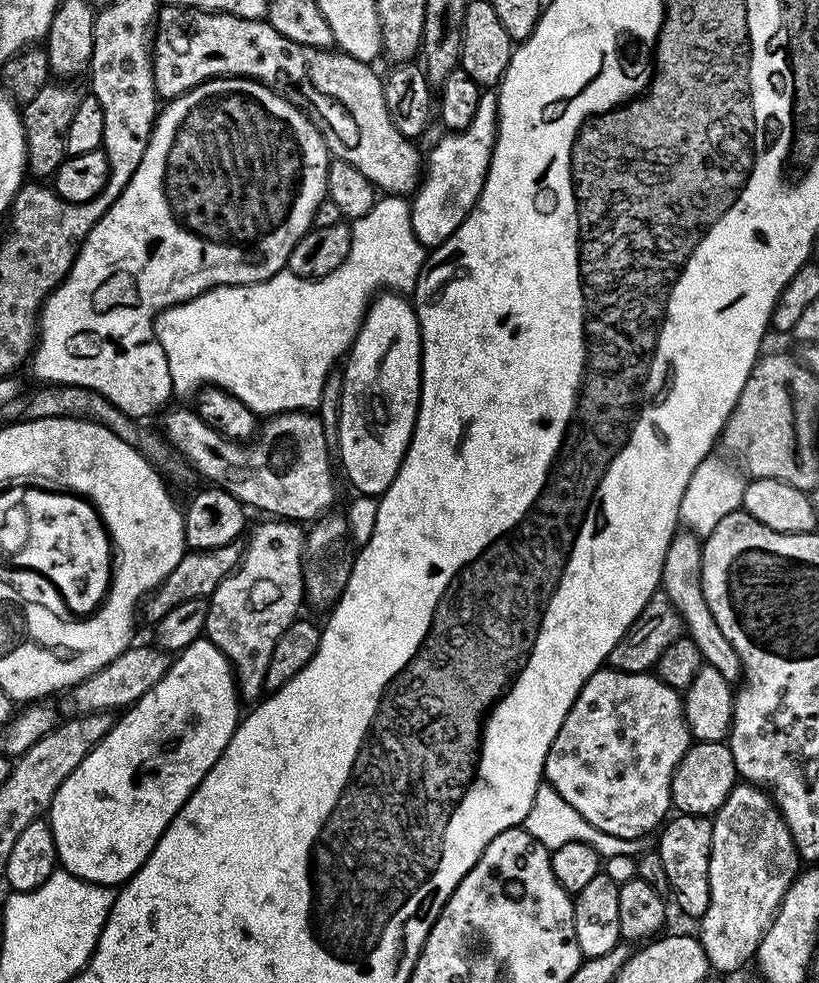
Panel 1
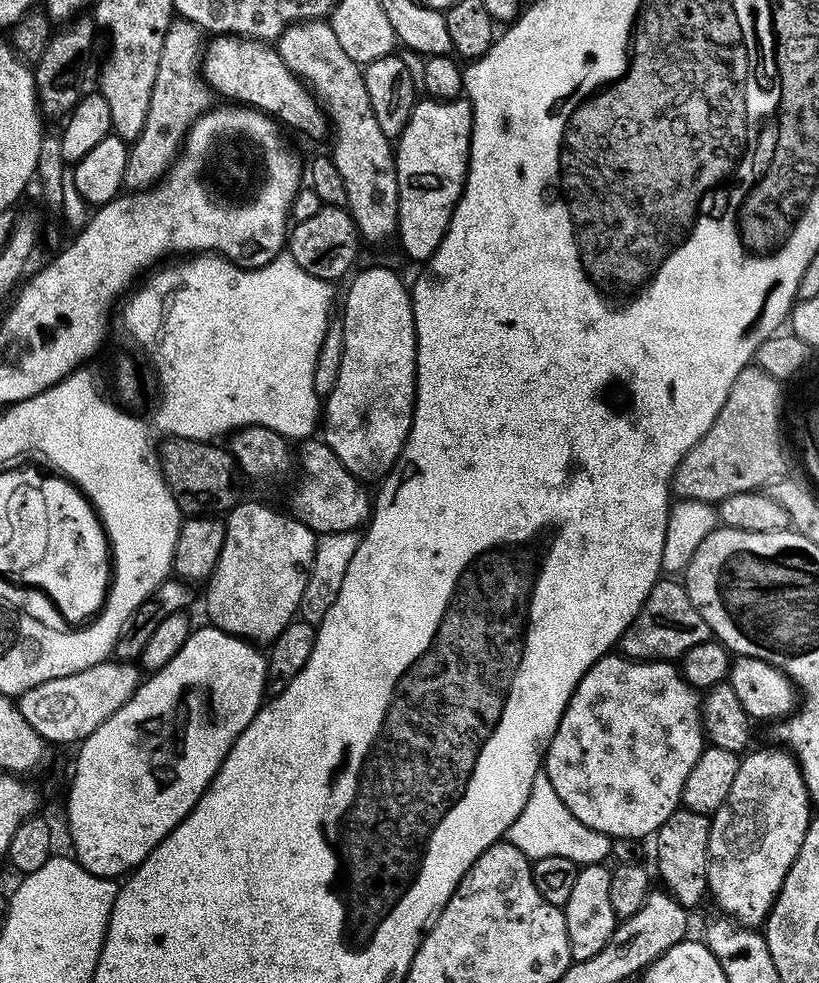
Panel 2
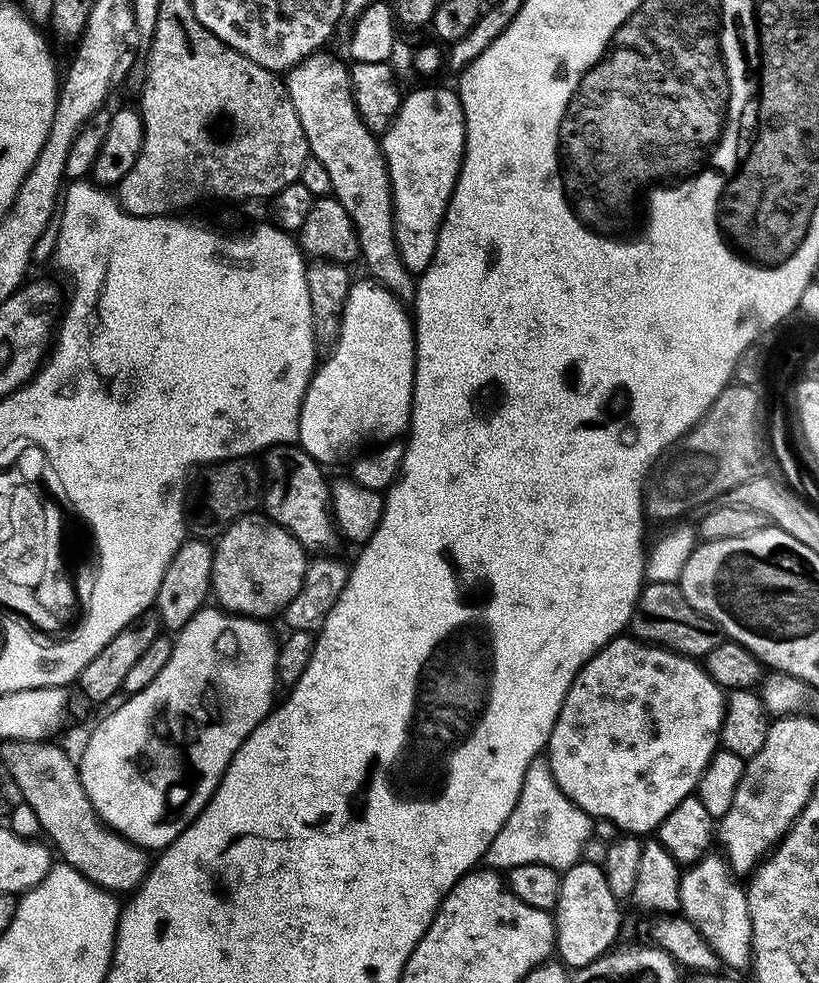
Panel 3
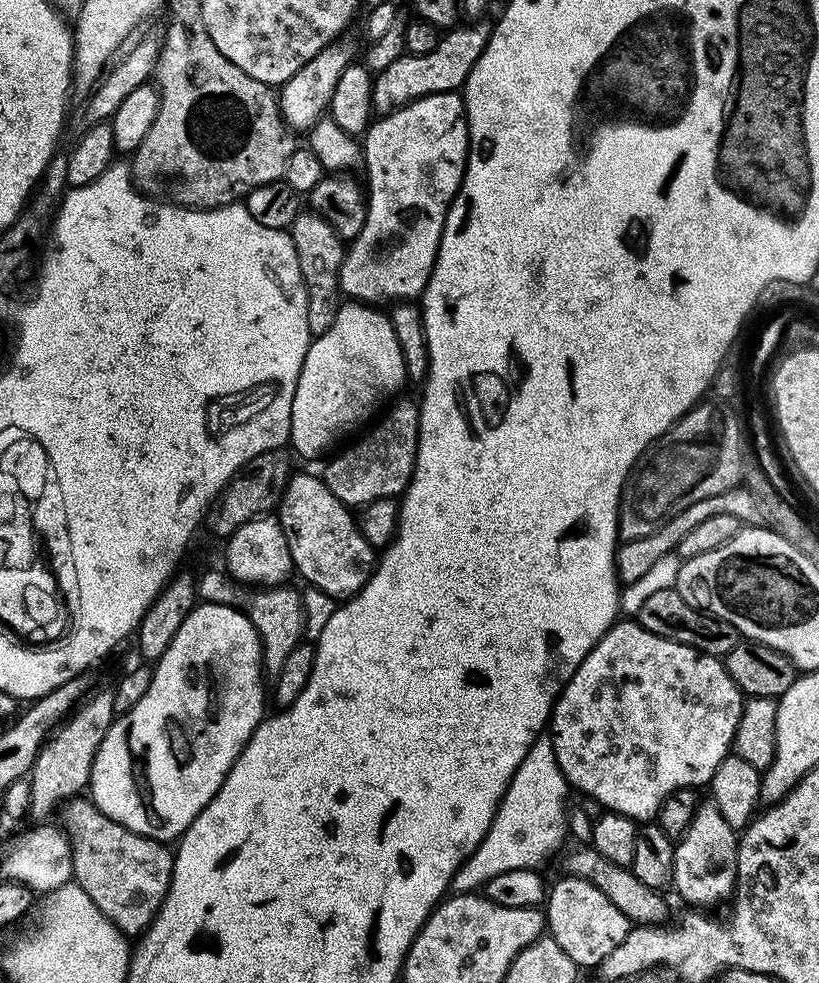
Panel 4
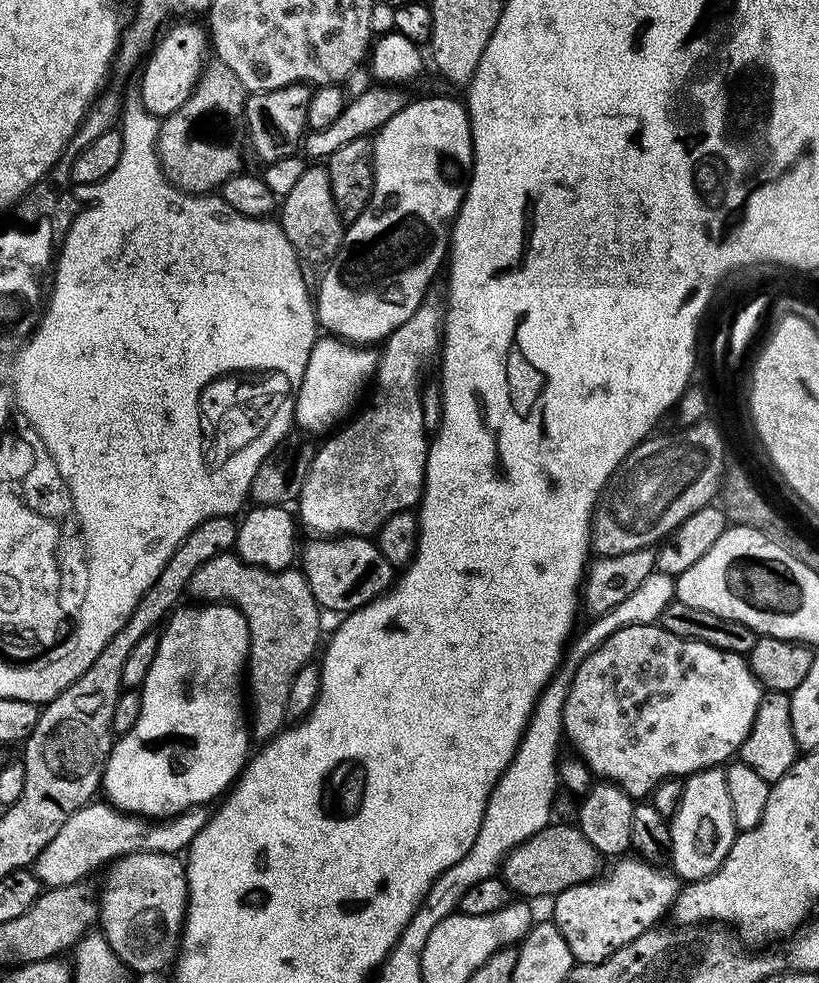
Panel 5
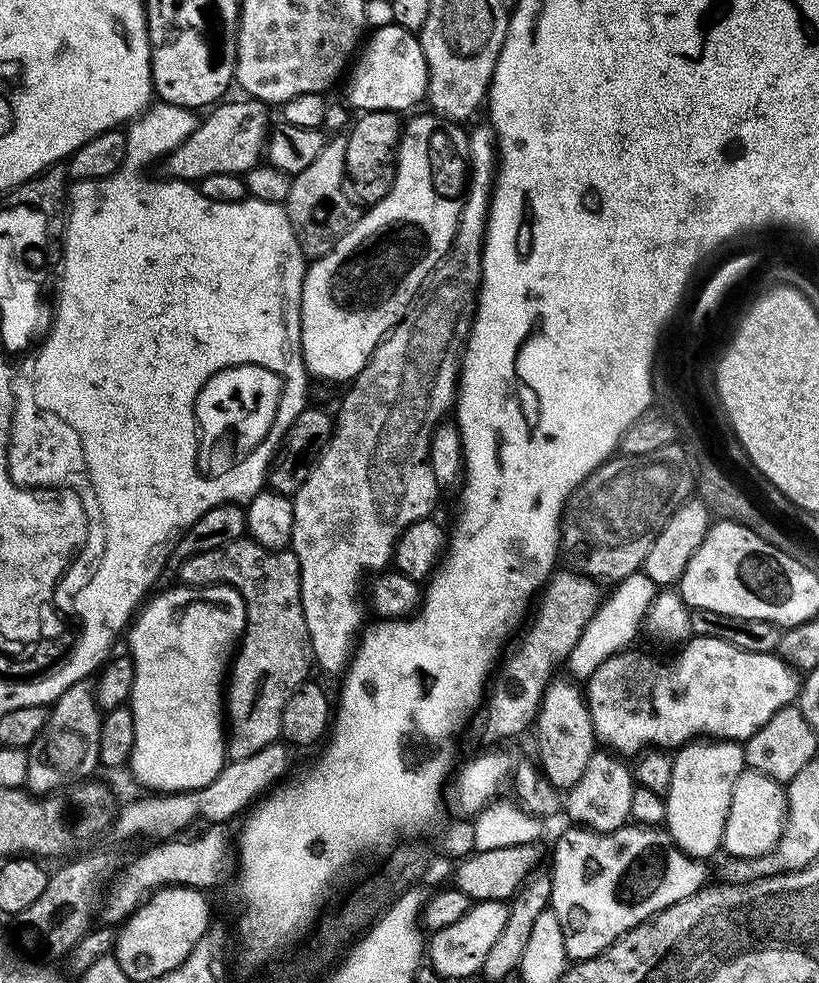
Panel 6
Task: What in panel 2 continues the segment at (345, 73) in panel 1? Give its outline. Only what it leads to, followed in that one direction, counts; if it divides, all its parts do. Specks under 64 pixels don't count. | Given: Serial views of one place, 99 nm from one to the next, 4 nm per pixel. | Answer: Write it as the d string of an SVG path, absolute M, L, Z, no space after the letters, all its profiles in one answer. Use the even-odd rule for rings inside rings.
M231 34L213 35L203 53L202 76L213 93L221 92L232 99L229 101L259 108L275 117L281 125L289 124L300 132L316 132L320 128L322 112L315 95L288 69L286 62L282 62L271 43Z

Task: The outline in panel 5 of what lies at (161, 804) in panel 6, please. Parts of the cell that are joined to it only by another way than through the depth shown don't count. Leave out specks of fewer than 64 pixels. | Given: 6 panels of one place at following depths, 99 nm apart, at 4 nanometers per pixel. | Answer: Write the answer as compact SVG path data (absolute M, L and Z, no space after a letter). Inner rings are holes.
M89 802L84 807L70 814L65 824L46 847L41 850L34 861L34 871L36 877L40 879L41 885L48 888L61 888L67 884L73 884L79 880L91 877L91 872L99 864L105 865L114 860L117 856L125 856L130 852L170 852L180 854L191 844L192 839L206 826L210 812L207 807L188 808L185 812L179 812L176 816L167 818L145 818L134 816L127 812L122 812L118 808L112 807L107 802Z

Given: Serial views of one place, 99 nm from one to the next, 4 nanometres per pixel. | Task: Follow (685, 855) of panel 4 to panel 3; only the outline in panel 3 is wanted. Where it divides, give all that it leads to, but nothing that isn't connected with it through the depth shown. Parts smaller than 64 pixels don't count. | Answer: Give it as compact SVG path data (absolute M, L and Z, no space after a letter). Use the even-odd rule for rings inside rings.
M705 854L695 864L687 865L680 877L680 912L700 931L725 965L747 965L752 958L752 923L748 893L723 855Z

